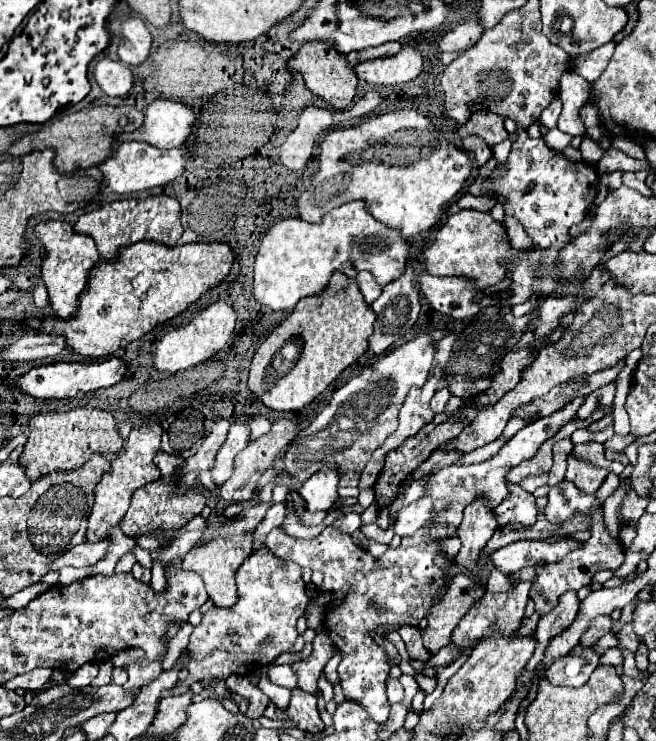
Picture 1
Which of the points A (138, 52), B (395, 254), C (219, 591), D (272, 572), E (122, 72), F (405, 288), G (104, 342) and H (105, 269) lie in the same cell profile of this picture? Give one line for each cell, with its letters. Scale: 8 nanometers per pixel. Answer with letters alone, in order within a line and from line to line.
A
B
C
D
E
F
G H

